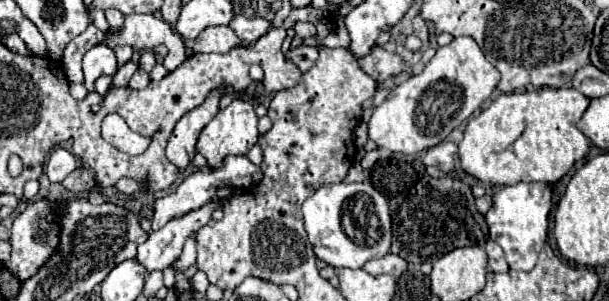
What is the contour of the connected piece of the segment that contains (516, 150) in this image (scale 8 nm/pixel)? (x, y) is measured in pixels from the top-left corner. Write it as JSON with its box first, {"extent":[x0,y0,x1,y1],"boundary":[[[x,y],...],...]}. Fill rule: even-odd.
{"extent":[458,87,590,185],"boundary":[[[542,87],[528,93],[498,95],[490,103],[490,107],[472,115],[466,125],[464,139],[458,145],[462,169],[472,177],[480,179],[482,183],[492,183],[492,185],[514,185],[518,181],[556,183],[574,167],[576,161],[584,159],[590,151],[590,139],[576,129],[576,123],[588,109],[588,103],[590,99],[584,97],[580,91],[576,91],[574,87],[560,87],[560,89]]]}

